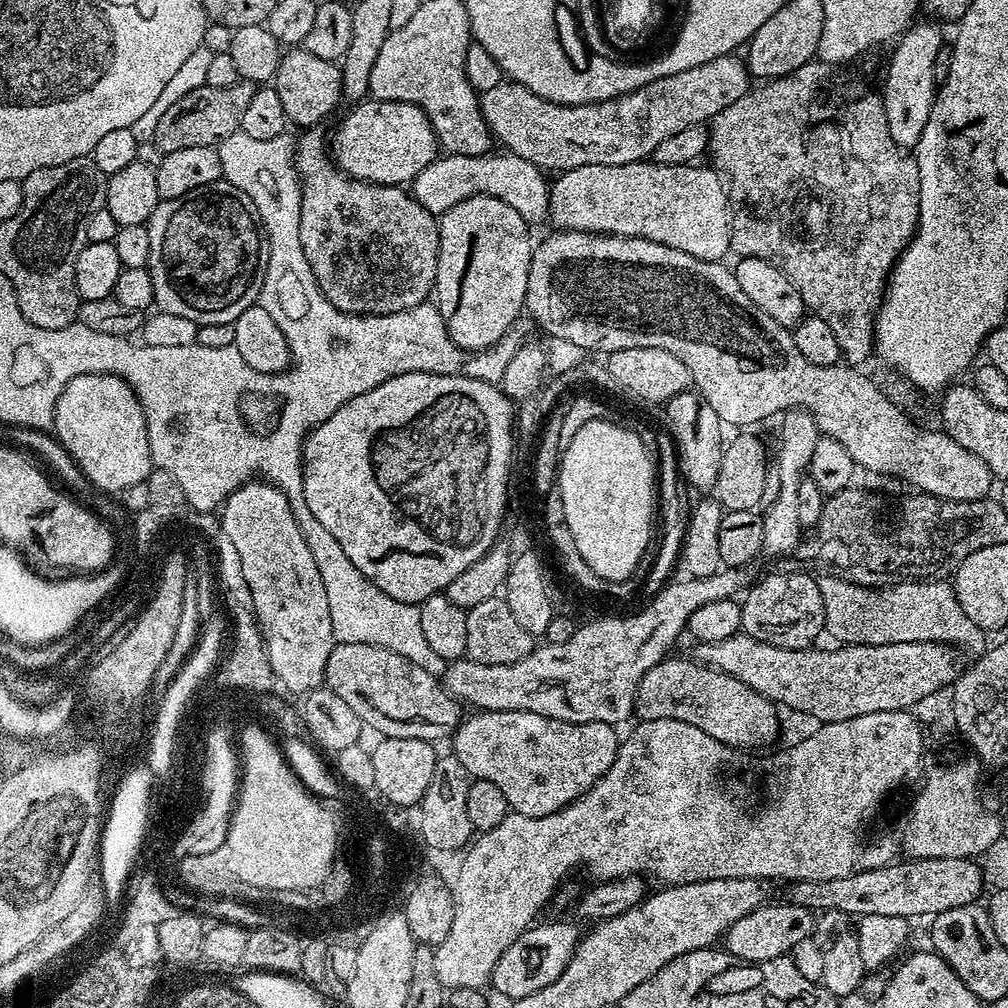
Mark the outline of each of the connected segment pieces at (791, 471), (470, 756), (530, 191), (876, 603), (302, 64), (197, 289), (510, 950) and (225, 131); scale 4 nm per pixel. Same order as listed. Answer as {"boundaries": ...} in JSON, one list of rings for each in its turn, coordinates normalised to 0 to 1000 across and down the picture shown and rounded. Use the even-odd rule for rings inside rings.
{"boundaries":[[[[785,405],[773,414],[774,438],[768,446],[768,470],[774,479],[772,494],[757,505],[758,521],[756,522],[757,551],[778,552],[787,549],[796,535],[796,525],[792,518],[792,478],[800,474],[804,458],[808,454],[808,442],[814,435],[813,424],[798,405]]],[[[473,705],[472,710],[457,713],[456,719],[446,731],[447,749],[458,756],[465,771],[482,776],[490,776],[498,788],[502,788],[502,796],[508,806],[526,812],[538,812],[542,808],[550,808],[558,804],[565,796],[569,796],[597,768],[605,764],[611,746],[615,743],[615,734],[611,730],[612,723],[601,716],[558,716],[550,712],[542,712],[529,706],[481,706]]],[[[487,151],[476,154],[450,154],[448,152],[433,156],[408,180],[407,189],[419,204],[429,213],[436,214],[447,204],[471,193],[485,193],[498,196],[504,204],[514,208],[526,224],[545,217],[545,180],[541,172],[528,161],[514,157],[505,151]]],[[[811,572],[813,588],[815,589],[817,603],[818,626],[833,639],[847,640],[885,640],[887,637],[931,636],[947,642],[964,645],[970,649],[977,644],[978,629],[976,625],[966,620],[951,600],[947,582],[938,575],[897,575],[884,581],[866,583],[849,579],[838,572]]],[[[294,46],[279,55],[272,86],[276,97],[280,97],[280,109],[284,109],[287,120],[298,129],[305,129],[320,124],[320,119],[336,105],[341,95],[341,72],[334,61],[315,58],[301,46]]],[[[219,177],[196,188],[188,188],[184,194],[178,194],[172,198],[160,198],[151,215],[147,217],[146,224],[149,228],[149,256],[146,267],[149,276],[153,276],[154,305],[158,309],[187,315],[195,322],[230,321],[236,315],[236,312],[240,312],[240,308],[244,308],[249,302],[257,299],[261,276],[266,267],[266,234],[263,232],[258,219],[256,204],[252,204],[252,200],[248,200],[247,194],[240,192],[240,188],[236,188],[236,185],[228,185],[226,179]]],[[[529,916],[528,920],[506,938],[494,950],[494,954],[488,963],[486,973],[487,979],[492,979],[492,984],[496,988],[501,988],[504,994],[514,990],[522,990],[522,986],[530,986],[530,982],[538,982],[538,978],[546,978],[562,962],[565,950],[569,946],[571,938],[577,932],[577,925],[570,921],[572,918],[567,917],[536,917]]],[[[239,81],[227,87],[203,85],[188,89],[184,95],[177,97],[177,101],[173,101],[173,105],[169,105],[165,113],[161,113],[161,117],[157,117],[150,141],[162,152],[185,149],[188,145],[208,147],[217,144],[225,135],[238,130],[240,113],[248,102],[251,90],[251,84],[246,81]]]]}

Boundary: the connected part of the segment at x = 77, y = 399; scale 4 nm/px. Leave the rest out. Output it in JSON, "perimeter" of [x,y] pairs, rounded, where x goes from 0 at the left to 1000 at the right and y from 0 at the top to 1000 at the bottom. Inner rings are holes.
{"perimeter":[[[87,370],[73,375],[56,396],[51,424],[91,484],[118,490],[126,483],[144,479],[153,465],[139,396],[119,373]]]}

